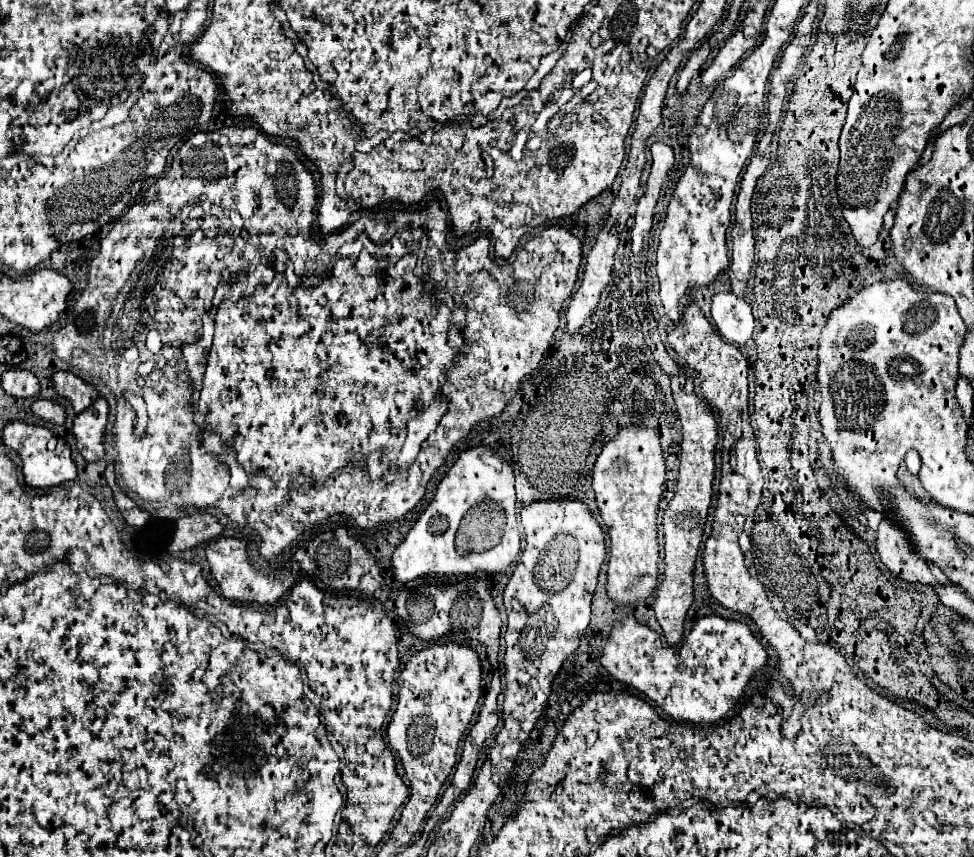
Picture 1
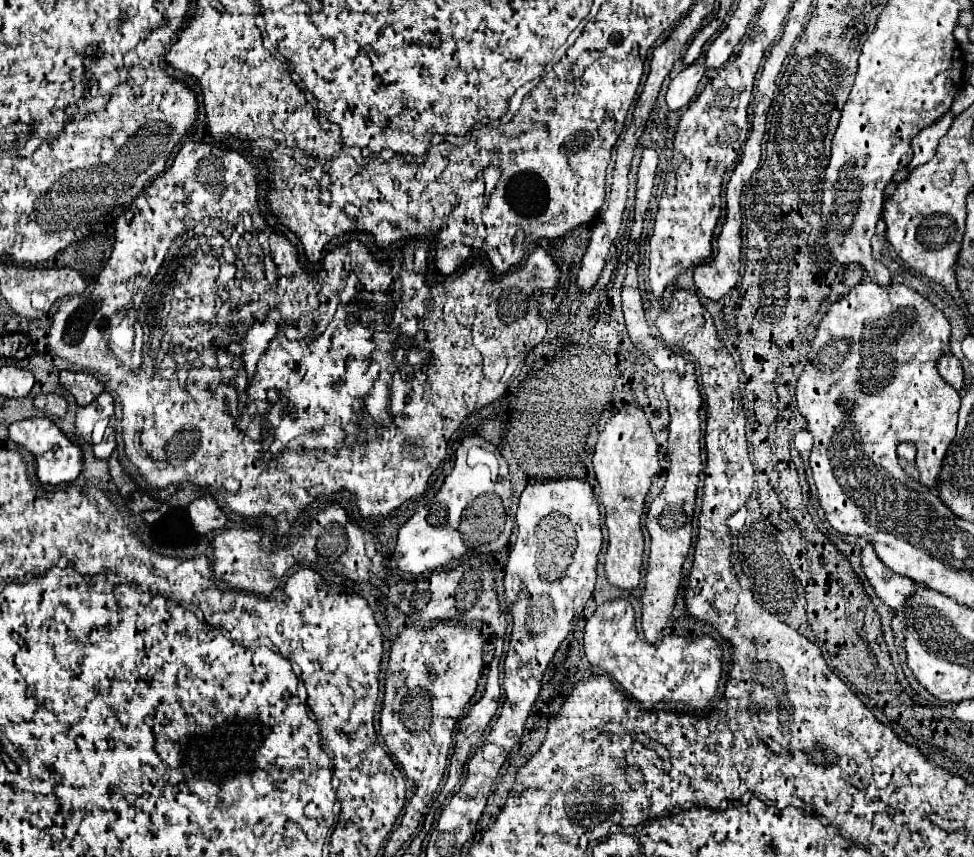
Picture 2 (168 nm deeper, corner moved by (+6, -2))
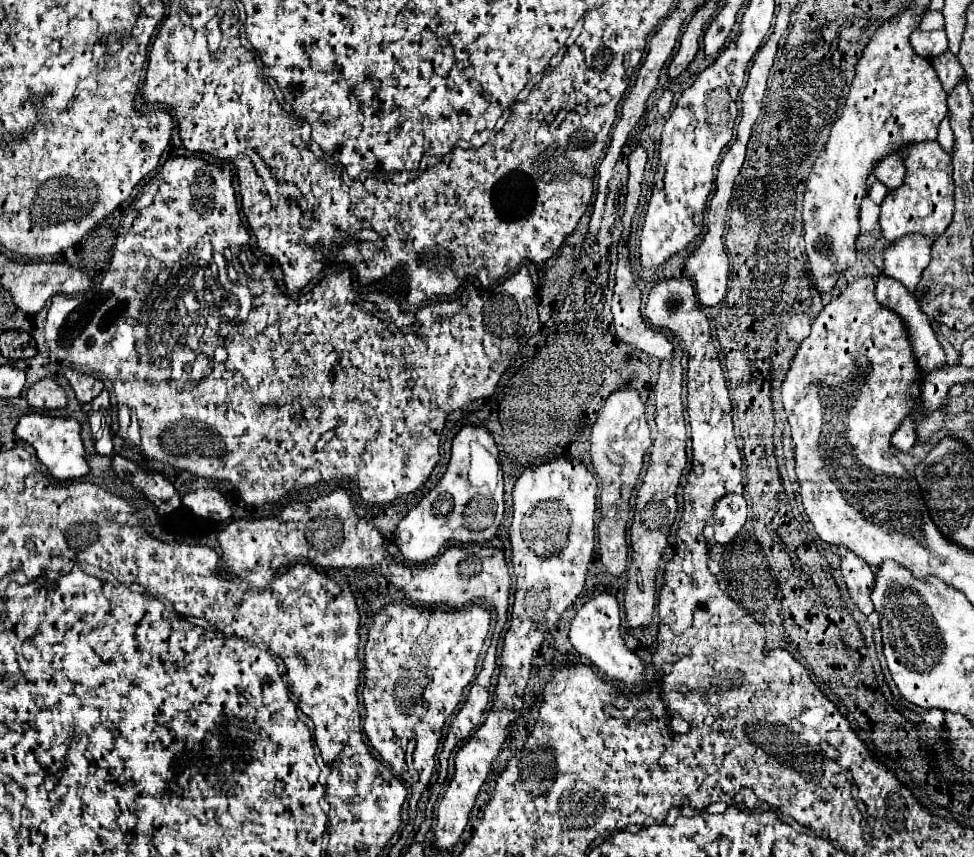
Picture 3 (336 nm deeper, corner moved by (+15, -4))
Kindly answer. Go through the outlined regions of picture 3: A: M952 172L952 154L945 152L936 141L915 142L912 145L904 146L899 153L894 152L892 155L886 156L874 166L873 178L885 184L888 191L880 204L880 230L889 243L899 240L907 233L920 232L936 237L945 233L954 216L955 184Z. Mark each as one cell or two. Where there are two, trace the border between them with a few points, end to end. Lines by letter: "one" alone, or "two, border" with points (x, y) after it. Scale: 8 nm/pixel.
A: two, border (898, 153), (904, 164), (905, 174), (902, 183), (888, 192)

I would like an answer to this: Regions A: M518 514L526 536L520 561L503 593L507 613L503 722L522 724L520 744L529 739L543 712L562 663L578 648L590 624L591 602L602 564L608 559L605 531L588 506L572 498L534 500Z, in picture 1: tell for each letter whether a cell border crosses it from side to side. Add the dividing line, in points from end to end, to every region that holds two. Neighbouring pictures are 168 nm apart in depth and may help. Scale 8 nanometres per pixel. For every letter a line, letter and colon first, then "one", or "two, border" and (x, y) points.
A: one

